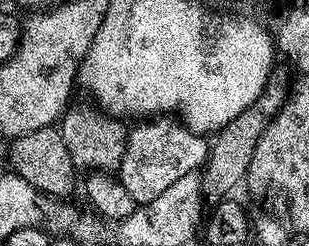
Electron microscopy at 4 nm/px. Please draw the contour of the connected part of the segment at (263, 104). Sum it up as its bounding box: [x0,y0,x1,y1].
[201,66,293,206]

